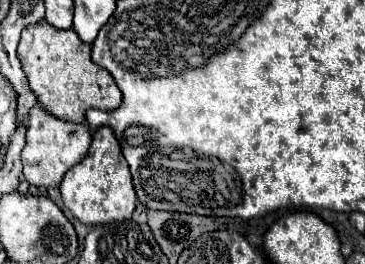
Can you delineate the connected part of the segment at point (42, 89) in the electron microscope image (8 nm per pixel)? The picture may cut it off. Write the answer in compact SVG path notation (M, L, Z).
M42 19L40 23L22 31L18 55L30 89L38 97L38 103L62 121L84 123L88 109L96 107L114 111L122 103L122 93L114 83L112 75L106 69L92 63L90 45L80 41L74 29L62 31Z

